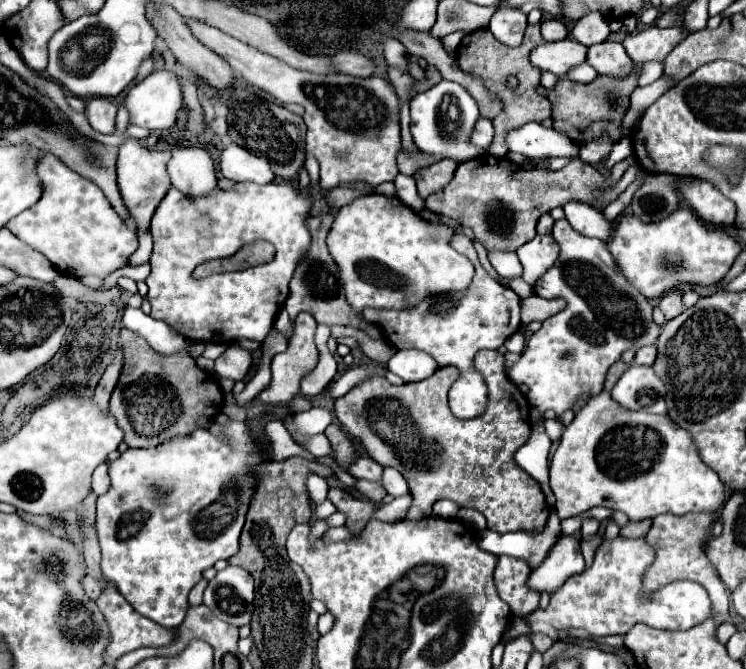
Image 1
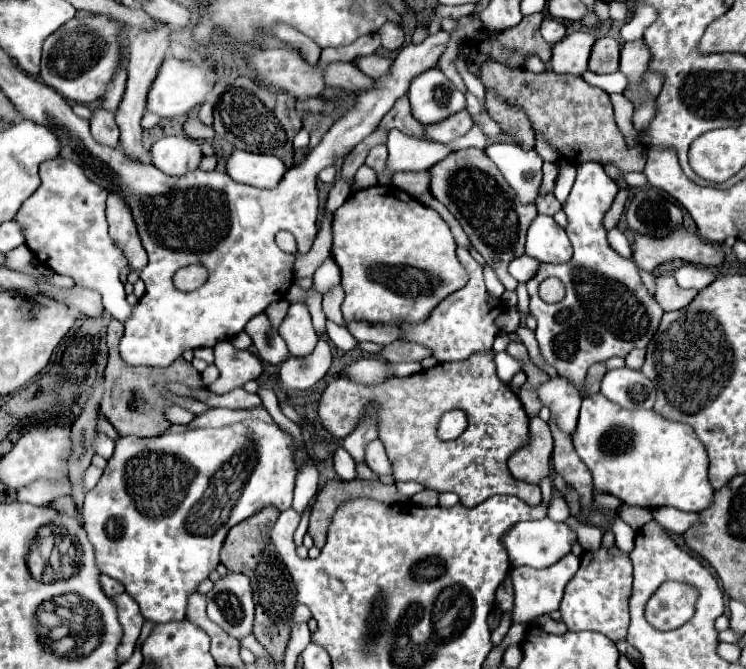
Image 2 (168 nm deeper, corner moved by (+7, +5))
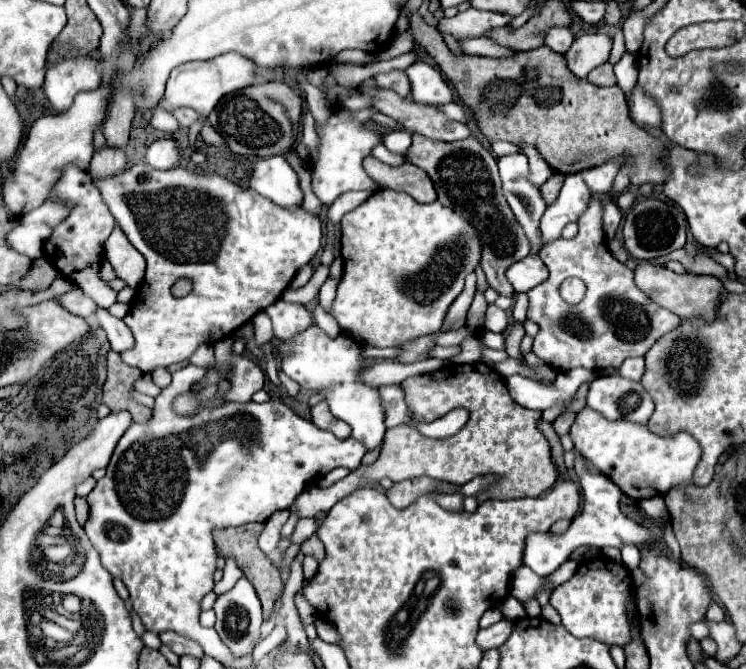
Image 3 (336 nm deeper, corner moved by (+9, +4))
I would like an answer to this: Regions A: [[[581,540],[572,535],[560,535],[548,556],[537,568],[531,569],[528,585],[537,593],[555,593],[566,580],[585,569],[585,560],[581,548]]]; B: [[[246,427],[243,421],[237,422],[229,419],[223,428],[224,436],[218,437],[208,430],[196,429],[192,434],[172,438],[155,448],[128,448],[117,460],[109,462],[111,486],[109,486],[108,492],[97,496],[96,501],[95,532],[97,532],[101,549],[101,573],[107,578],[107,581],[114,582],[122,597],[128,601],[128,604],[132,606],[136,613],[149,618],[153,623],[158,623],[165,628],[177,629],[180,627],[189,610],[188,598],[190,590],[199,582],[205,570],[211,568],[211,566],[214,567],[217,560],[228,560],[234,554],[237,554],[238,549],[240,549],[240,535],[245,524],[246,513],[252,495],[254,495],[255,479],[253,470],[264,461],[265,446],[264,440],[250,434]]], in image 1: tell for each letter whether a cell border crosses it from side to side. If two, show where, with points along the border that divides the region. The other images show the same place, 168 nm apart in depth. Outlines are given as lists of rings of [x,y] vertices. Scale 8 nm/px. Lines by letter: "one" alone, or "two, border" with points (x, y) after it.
A: one
B: one

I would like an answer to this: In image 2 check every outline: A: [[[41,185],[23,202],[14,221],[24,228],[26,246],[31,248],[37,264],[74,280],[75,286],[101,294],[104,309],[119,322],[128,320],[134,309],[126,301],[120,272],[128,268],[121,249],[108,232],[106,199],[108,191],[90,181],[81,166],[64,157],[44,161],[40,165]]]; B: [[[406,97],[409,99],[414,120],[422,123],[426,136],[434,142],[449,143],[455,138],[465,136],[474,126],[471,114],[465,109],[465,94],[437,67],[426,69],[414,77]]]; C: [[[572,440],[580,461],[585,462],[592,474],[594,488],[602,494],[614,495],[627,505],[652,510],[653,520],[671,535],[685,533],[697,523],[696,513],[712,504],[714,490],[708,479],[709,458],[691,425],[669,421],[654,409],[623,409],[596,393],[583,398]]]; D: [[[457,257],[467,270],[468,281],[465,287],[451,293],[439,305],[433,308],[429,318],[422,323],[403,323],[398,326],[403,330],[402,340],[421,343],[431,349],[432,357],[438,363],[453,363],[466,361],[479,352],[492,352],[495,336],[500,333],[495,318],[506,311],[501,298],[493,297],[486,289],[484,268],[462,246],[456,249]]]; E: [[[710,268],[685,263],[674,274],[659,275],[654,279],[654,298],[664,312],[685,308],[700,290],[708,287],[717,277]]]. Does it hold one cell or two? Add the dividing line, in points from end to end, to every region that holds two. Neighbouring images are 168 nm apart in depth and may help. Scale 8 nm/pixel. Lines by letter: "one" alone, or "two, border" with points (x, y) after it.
A: one
B: two, border (464, 109), (462, 108), (435, 123), (422, 124)
C: two, border (652, 510), (657, 507), (669, 506), (695, 513)
D: one
E: two, border (674, 274), (675, 280), (681, 286), (699, 290)

